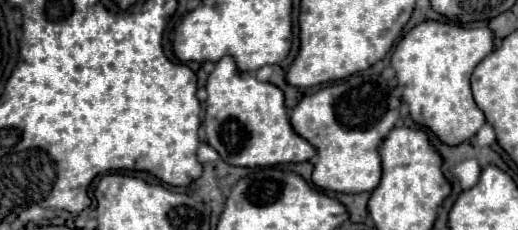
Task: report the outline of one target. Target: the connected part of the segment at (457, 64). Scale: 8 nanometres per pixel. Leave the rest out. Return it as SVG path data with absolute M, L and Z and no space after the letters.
M424 21L408 31L392 53L392 67L410 107L410 117L432 129L446 145L460 145L476 135L486 117L472 97L470 75L492 49L494 37L488 27L464 29L442 21Z

